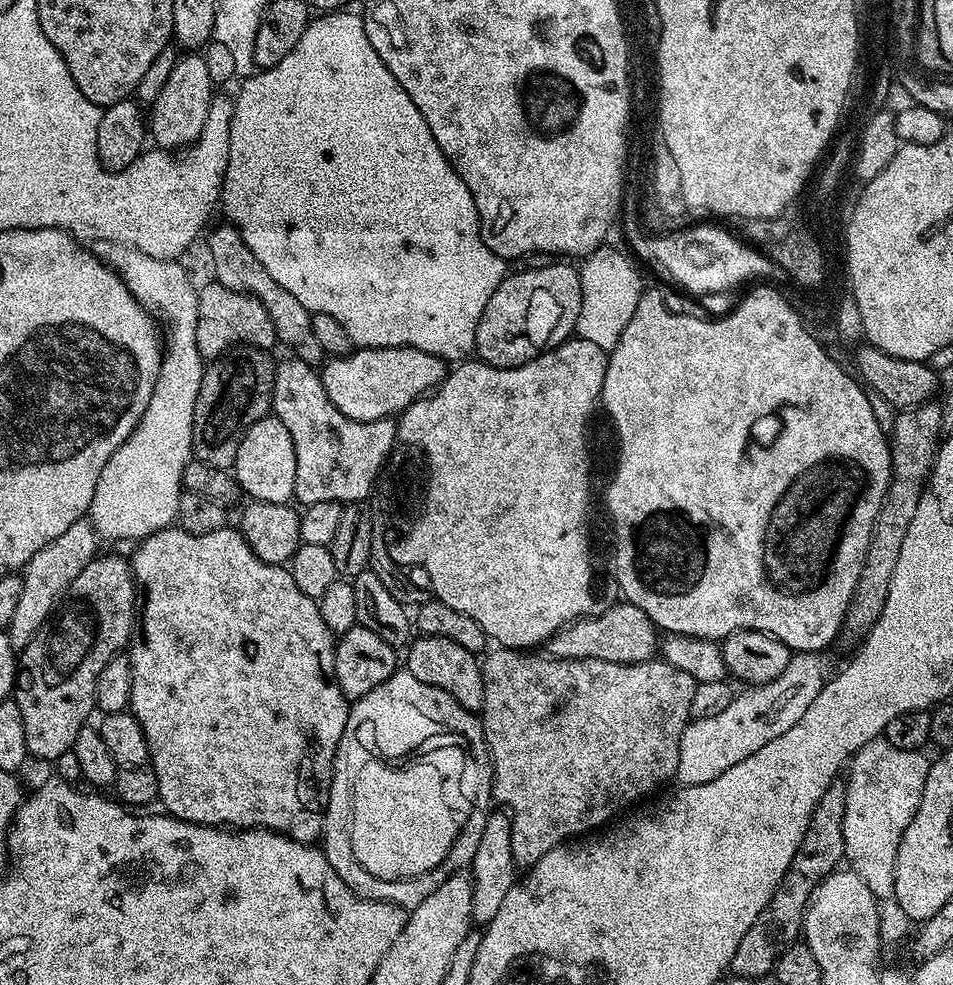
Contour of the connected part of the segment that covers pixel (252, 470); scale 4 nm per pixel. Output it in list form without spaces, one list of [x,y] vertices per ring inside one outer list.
[[[269,414],[254,422],[246,430],[238,446],[238,458],[234,465],[234,479],[252,500],[289,503],[296,495],[296,455],[290,430],[282,426],[280,419]]]

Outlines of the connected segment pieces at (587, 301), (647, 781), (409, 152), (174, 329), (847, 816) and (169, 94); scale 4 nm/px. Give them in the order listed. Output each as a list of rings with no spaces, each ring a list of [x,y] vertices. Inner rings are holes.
[[[601,246],[583,257],[579,265],[580,285],[582,286],[582,306],[578,310],[578,322],[576,323],[575,335],[586,342],[594,342],[594,346],[611,350],[622,338],[622,330],[630,323],[630,317],[638,306],[640,293],[645,291],[646,284],[640,281],[640,272],[619,252],[616,248]]]
[[[497,647],[495,651],[489,651],[482,660],[484,673],[482,740],[486,745],[486,752],[488,748],[489,754],[492,755],[491,786],[496,793],[499,793],[499,801],[510,813],[512,823],[510,847],[513,851],[513,862],[517,869],[527,870],[538,863],[550,850],[554,850],[554,846],[599,829],[596,827],[606,823],[619,808],[624,808],[627,804],[650,795],[659,784],[666,783],[668,779],[671,781],[675,777],[680,739],[684,728],[690,723],[691,698],[694,696],[697,682],[690,674],[686,674],[685,670],[676,669],[663,658],[653,658],[641,664],[619,664],[598,658],[558,660],[547,654],[532,656],[536,654],[525,654],[515,648]]]
[[[337,10],[317,15],[317,20],[316,17],[309,19],[308,29],[302,34],[298,46],[294,50],[290,50],[290,54],[286,54],[286,58],[282,58],[282,62],[278,62],[278,66],[257,71],[241,83],[244,85],[241,86],[240,93],[235,93],[232,105],[230,158],[224,175],[224,186],[220,189],[219,203],[222,208],[224,204],[224,212],[228,215],[225,216],[227,223],[235,224],[237,230],[242,234],[246,246],[250,246],[250,254],[254,254],[254,258],[258,258],[258,262],[262,262],[262,266],[268,271],[270,278],[274,278],[274,282],[278,282],[278,286],[290,290],[290,294],[294,294],[294,298],[298,298],[298,302],[302,302],[302,306],[306,306],[308,312],[321,312],[330,314],[330,318],[338,318],[338,322],[345,328],[346,334],[350,334],[353,345],[361,348],[417,348],[426,354],[434,354],[439,360],[445,362],[460,362],[473,355],[476,347],[476,331],[478,322],[482,318],[482,310],[486,310],[486,302],[490,302],[490,294],[494,294],[494,290],[498,290],[498,286],[504,281],[506,260],[505,257],[494,254],[490,250],[490,246],[486,246],[480,233],[480,219],[476,203],[466,182],[462,182],[462,178],[453,170],[448,157],[442,154],[438,142],[434,142],[434,134],[430,134],[430,126],[426,126],[426,118],[418,110],[418,106],[414,106],[410,94],[406,94],[406,90],[402,90],[398,78],[394,78],[394,74],[390,74],[390,70],[384,65],[382,58],[378,58],[378,50],[374,50],[374,46],[370,46],[370,38],[364,29],[363,19],[357,13],[355,16],[354,13],[348,11]]]
[[[93,240],[90,244],[92,255],[103,264],[107,264],[120,281],[128,287],[130,294],[147,310],[161,325],[168,327],[166,332],[166,347],[162,352],[160,373],[156,378],[154,392],[150,394],[150,402],[138,422],[138,426],[110,454],[110,462],[102,466],[102,474],[98,478],[98,486],[94,490],[92,507],[90,509],[90,523],[97,537],[108,540],[145,540],[150,534],[169,527],[176,519],[178,502],[182,495],[182,481],[184,467],[188,465],[192,455],[192,423],[194,422],[194,402],[198,398],[198,390],[202,386],[206,361],[200,355],[196,341],[196,327],[198,326],[198,298],[197,285],[192,285],[186,269],[176,260],[159,260],[150,254],[142,254],[137,248],[128,244],[119,244],[109,240]]]
[[[879,736],[872,739],[870,742],[863,744],[856,755],[852,758],[848,771],[850,770],[850,776],[846,779],[845,788],[847,790],[846,796],[846,813],[843,815],[843,844],[844,844],[844,855],[847,863],[850,862],[849,867],[851,871],[854,871],[862,880],[866,883],[871,892],[876,896],[879,901],[885,902],[884,900],[894,898],[894,870],[897,869],[897,850],[901,844],[901,836],[905,832],[906,826],[913,820],[914,814],[917,812],[918,806],[921,804],[922,790],[925,789],[926,774],[929,772],[929,766],[931,761],[929,757],[924,756],[924,752],[920,750],[906,751],[894,747],[885,737]]]
[[[198,54],[181,57],[170,71],[170,78],[166,78],[166,86],[162,86],[158,98],[150,105],[151,139],[153,136],[164,150],[180,150],[194,144],[206,126],[213,95],[214,85],[204,58]]]

